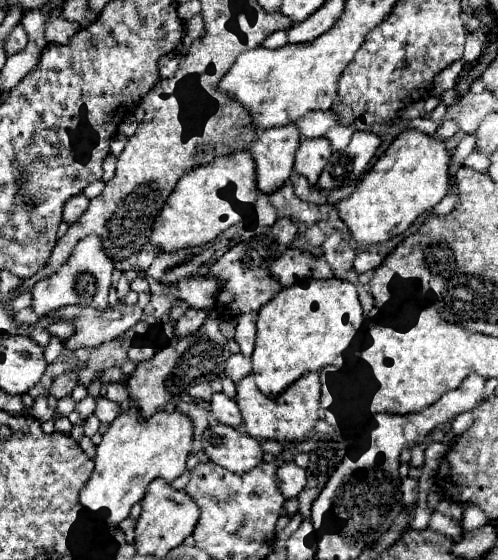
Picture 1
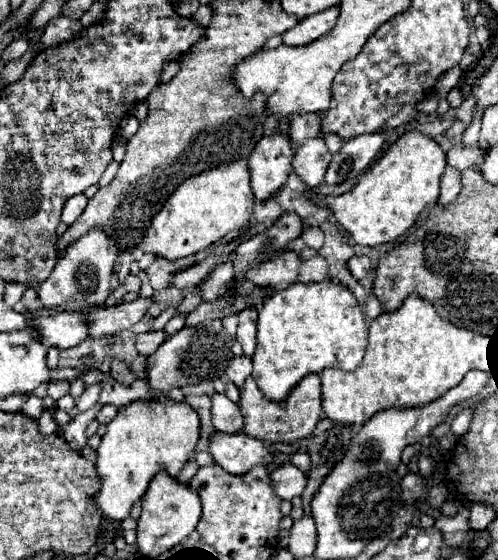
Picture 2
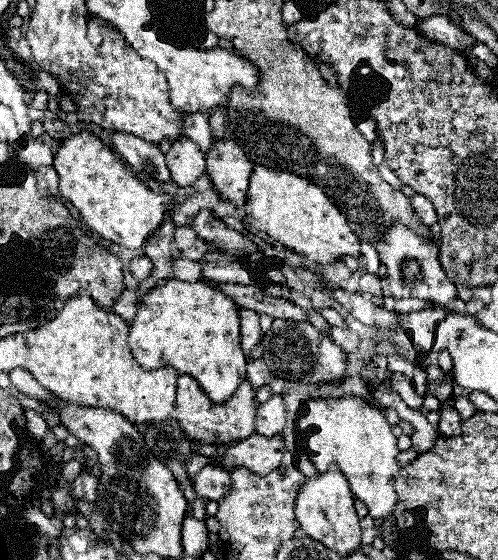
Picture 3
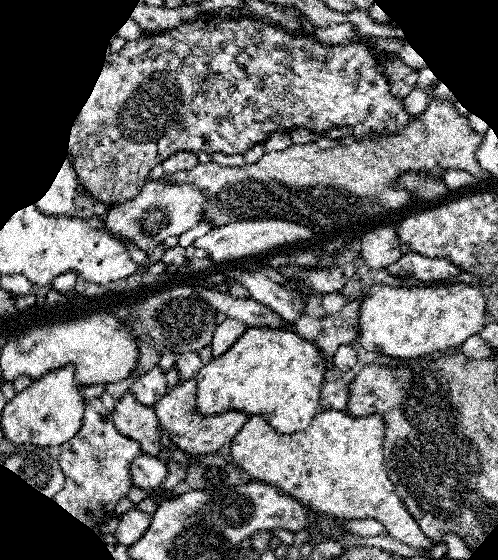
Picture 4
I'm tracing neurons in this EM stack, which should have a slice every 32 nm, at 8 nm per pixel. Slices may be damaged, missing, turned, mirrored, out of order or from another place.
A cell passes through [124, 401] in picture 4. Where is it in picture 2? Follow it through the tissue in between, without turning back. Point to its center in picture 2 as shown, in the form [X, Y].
[238, 453]

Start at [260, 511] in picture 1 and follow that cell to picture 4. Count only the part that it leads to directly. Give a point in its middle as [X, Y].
[97, 463]

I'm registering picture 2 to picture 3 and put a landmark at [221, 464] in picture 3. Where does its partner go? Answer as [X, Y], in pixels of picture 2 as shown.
[276, 464]

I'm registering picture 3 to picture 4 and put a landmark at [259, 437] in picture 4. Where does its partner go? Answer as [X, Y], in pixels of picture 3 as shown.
[157, 384]

